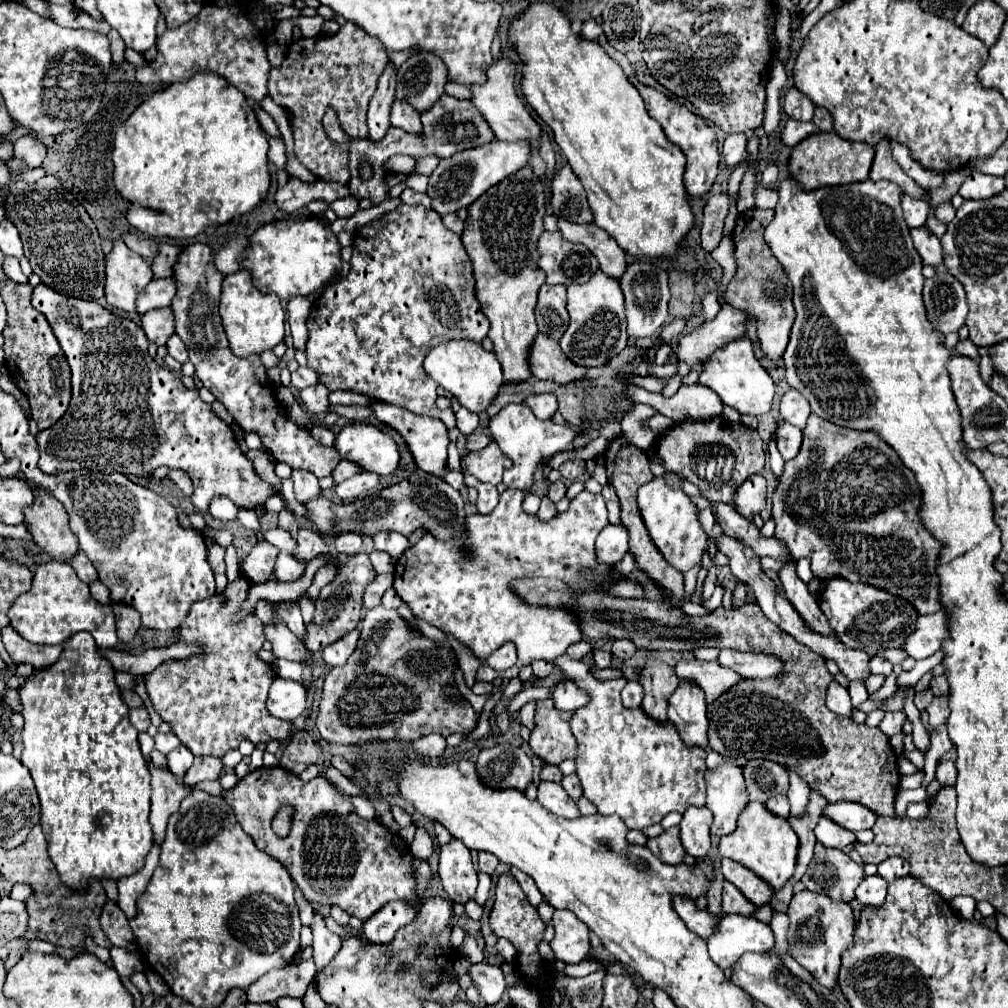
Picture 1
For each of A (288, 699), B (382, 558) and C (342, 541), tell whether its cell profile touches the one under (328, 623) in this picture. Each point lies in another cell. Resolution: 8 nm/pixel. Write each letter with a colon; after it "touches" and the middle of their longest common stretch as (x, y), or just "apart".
A: apart
B: touches (372, 565)
C: touches (352, 555)

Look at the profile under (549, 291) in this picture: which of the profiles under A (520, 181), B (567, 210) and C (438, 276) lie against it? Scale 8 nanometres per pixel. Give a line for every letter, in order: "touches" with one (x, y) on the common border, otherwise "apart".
A: touches (534, 308)
B: apart
C: apart

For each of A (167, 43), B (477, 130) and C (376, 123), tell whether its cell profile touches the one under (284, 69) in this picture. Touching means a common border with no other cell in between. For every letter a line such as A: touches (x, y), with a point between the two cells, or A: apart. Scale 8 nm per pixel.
A: touches (267, 81)
B: touches (340, 144)
C: touches (371, 98)

